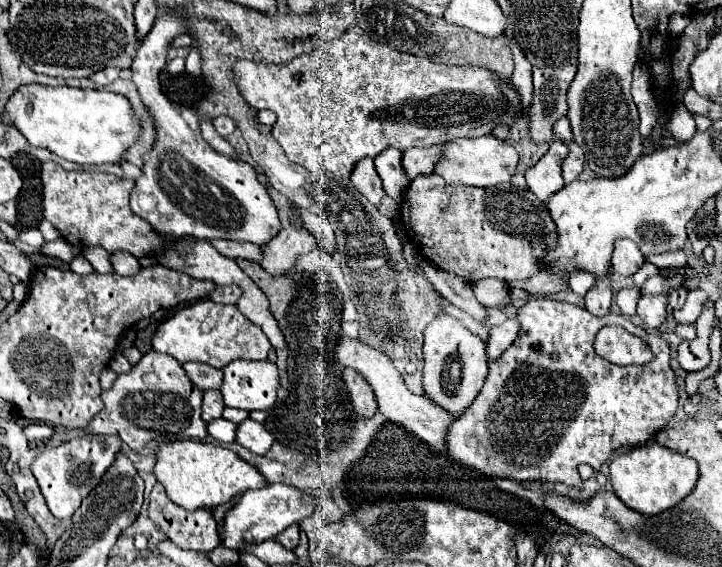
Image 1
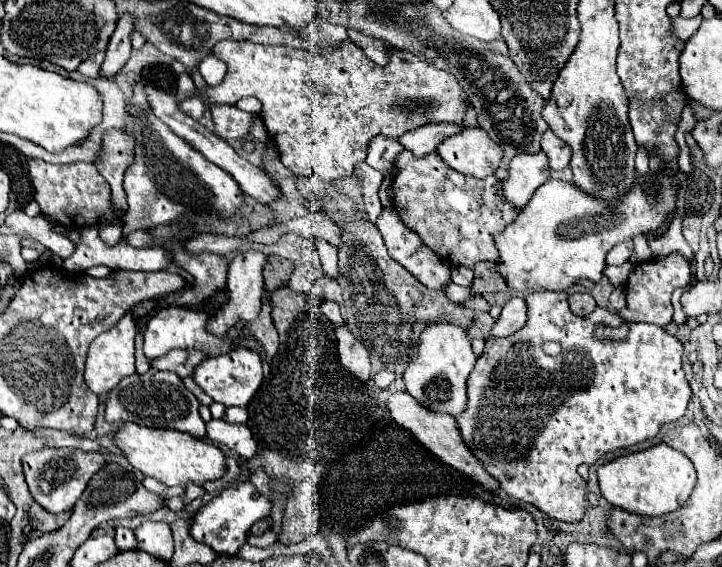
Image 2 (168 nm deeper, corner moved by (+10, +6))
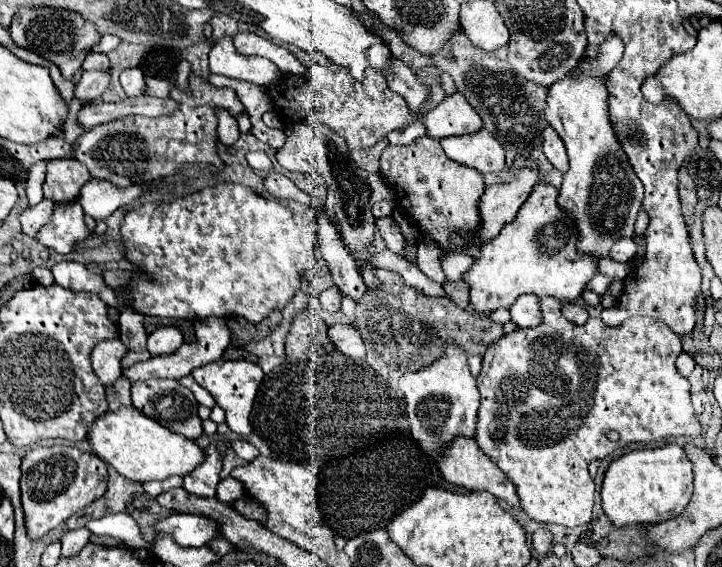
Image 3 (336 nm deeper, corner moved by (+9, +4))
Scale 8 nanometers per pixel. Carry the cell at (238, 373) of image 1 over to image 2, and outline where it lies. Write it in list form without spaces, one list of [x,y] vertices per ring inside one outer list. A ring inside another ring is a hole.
[[[235,349],[231,353],[223,353],[223,355],[213,357],[213,359],[205,359],[201,365],[197,365],[193,379],[201,385],[201,389],[213,401],[223,403],[225,407],[237,405],[237,407],[245,408],[263,381],[263,369],[261,369],[259,353],[251,351],[251,349]]]

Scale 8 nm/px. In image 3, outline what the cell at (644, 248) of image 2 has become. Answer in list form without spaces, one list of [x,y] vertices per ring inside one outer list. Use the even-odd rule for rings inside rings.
[[[610,37],[600,45],[600,55],[596,61],[580,61],[576,69],[562,81],[556,81],[550,91],[548,91],[548,101],[546,101],[546,121],[554,127],[554,131],[564,139],[568,159],[570,159],[570,169],[564,173],[562,187],[558,189],[558,205],[574,219],[576,231],[578,231],[578,253],[590,255],[598,259],[598,273],[608,275],[612,279],[624,279],[630,273],[628,263],[616,263],[610,259],[610,247],[622,239],[622,237],[634,237],[634,223],[642,205],[644,189],[640,179],[636,177],[632,165],[628,163],[628,157],[624,155],[614,129],[608,119],[608,91],[604,85],[604,75],[614,69],[614,65],[622,59],[622,41],[618,37]]]

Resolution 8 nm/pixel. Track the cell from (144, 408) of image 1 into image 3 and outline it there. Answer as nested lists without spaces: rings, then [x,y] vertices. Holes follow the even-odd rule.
[[[150,379],[150,381],[132,383],[132,405],[138,407],[148,417],[158,419],[160,425],[164,425],[170,431],[176,431],[188,439],[196,439],[202,435],[202,421],[198,417],[196,397],[174,379]]]

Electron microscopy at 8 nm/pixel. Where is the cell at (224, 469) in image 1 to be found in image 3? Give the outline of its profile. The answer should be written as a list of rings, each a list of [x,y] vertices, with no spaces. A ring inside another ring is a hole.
[[[132,405],[100,415],[88,431],[88,443],[96,457],[112,465],[126,479],[138,483],[162,481],[170,475],[184,477],[194,471],[204,459],[202,449],[194,441],[162,427],[158,421],[150,419],[148,415],[142,415],[142,411]]]

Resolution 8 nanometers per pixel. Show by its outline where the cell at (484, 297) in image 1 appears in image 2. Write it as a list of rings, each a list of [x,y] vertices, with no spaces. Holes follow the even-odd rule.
[[[453,267],[451,269],[451,279],[461,285],[461,287],[473,287],[473,271],[465,269],[465,267]]]

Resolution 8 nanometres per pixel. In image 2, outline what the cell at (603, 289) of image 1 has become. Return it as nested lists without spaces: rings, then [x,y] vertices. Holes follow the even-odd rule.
[[[571,293],[569,295],[569,307],[571,307],[571,311],[575,315],[587,317],[589,313],[595,311],[597,303],[595,303],[595,299],[593,299],[591,293]]]

